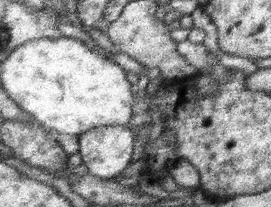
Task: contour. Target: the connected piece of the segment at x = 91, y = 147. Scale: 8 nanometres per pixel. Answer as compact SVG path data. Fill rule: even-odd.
M109 125L82 132L79 153L89 173L103 179L113 180L129 167L135 153L131 129L123 125Z

